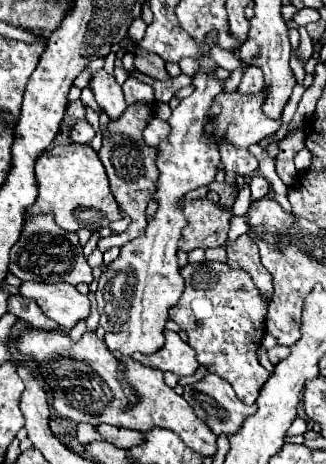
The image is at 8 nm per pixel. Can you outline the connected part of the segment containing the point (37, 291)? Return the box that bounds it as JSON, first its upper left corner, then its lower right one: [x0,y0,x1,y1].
[20,282,90,330]

